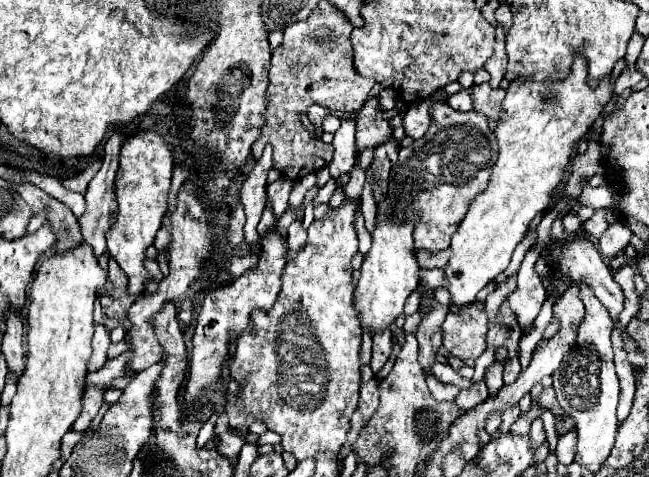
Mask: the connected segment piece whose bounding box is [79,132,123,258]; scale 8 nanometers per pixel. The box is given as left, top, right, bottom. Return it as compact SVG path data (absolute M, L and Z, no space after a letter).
M111 132L107 144L105 144L105 156L103 156L103 164L99 168L99 172L93 176L93 180L87 186L87 212L81 216L79 224L81 224L81 234L83 240L93 248L93 254L97 258L101 258L103 254L107 254L107 244L105 244L105 234L109 230L109 216L111 212L117 208L117 200L113 196L113 182L115 182L115 172L119 168L119 150L123 144L123 136L119 132Z

